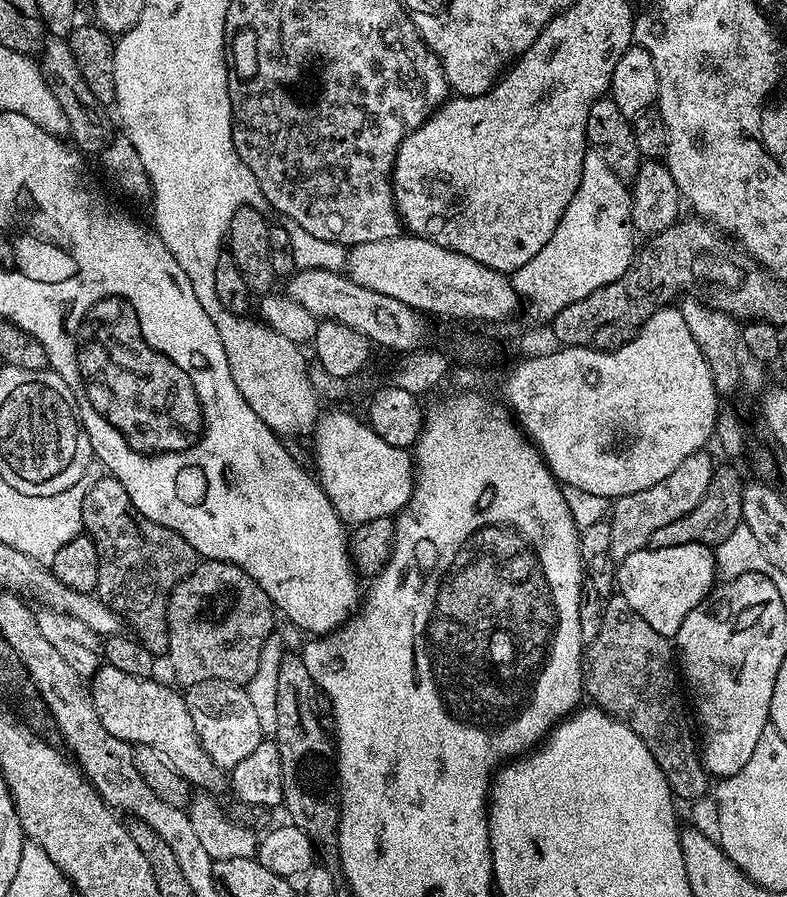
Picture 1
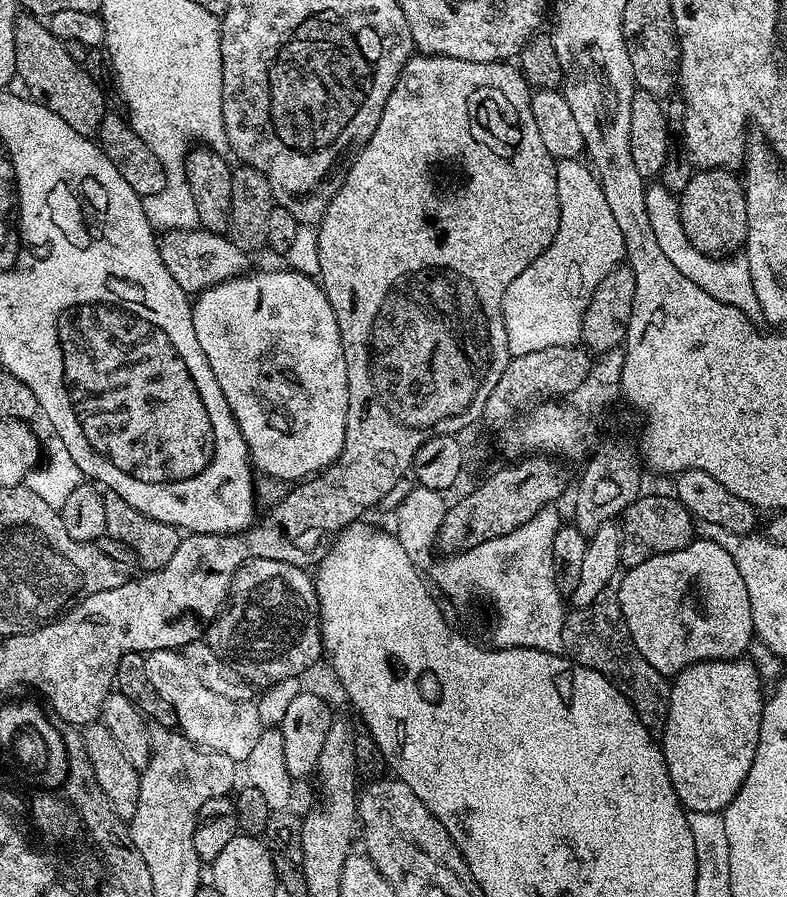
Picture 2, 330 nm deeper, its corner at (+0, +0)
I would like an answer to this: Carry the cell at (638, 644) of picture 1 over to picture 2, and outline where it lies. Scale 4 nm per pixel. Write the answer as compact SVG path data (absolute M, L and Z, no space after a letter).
M605 590L590 602L590 606L572 608L565 615L562 626L563 655L578 666L586 666L602 674L638 714L638 722L653 734L663 733L670 706L670 680L663 676L634 646L630 630L624 621L622 606L615 591Z

